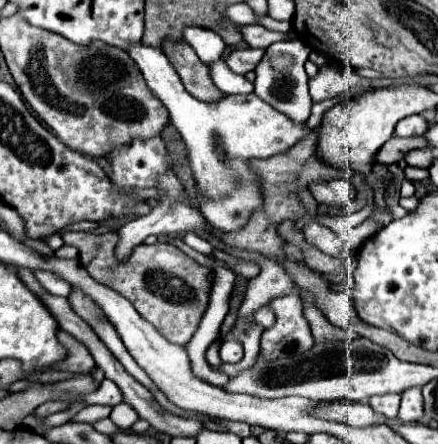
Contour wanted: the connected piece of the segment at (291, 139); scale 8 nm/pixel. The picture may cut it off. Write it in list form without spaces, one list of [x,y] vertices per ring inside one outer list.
[[[138,43],[128,49],[128,55],[138,65],[150,91],[168,109],[172,125],[186,143],[188,161],[198,185],[196,199],[200,203],[200,213],[210,225],[222,231],[238,231],[248,221],[250,211],[262,205],[258,177],[254,179],[254,171],[250,171],[246,161],[252,157],[268,159],[276,153],[288,151],[310,133],[310,127],[306,127],[306,123],[298,125],[290,121],[256,93],[228,95],[218,103],[198,101],[186,93],[174,67],[170,67],[170,61],[162,51]]]

